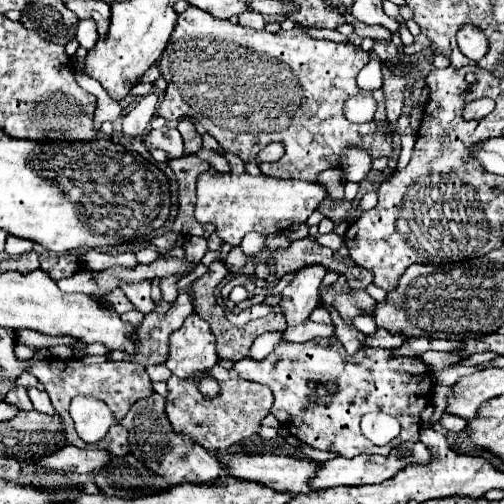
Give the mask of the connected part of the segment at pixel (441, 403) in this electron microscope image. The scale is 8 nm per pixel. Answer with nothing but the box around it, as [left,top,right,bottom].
[420,386,452,429]

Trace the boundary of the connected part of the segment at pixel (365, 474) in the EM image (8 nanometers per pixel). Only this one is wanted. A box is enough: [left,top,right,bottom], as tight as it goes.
[308,442,430,490]

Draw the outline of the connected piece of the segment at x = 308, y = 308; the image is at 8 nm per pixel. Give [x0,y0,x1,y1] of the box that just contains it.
[280,266,326,326]

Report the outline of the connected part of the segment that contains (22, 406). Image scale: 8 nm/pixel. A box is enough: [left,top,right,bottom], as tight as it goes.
[6,386,32,410]

